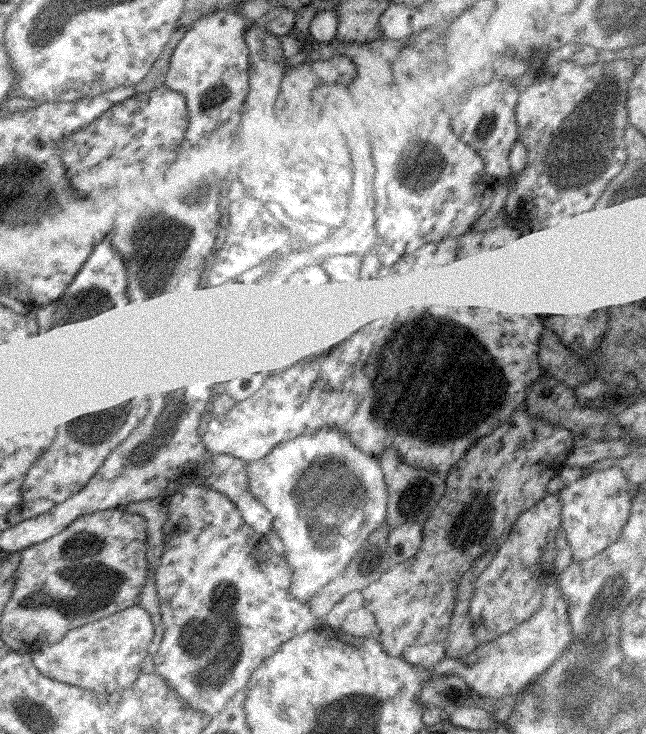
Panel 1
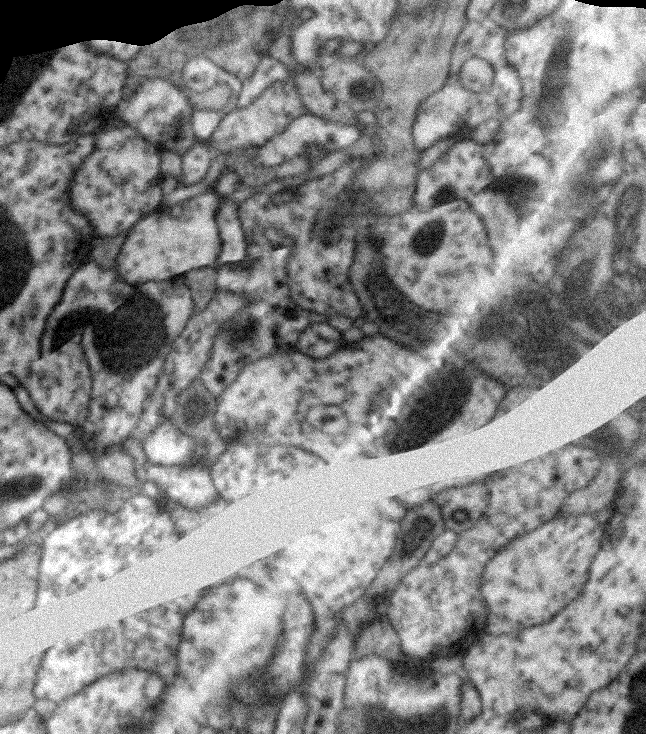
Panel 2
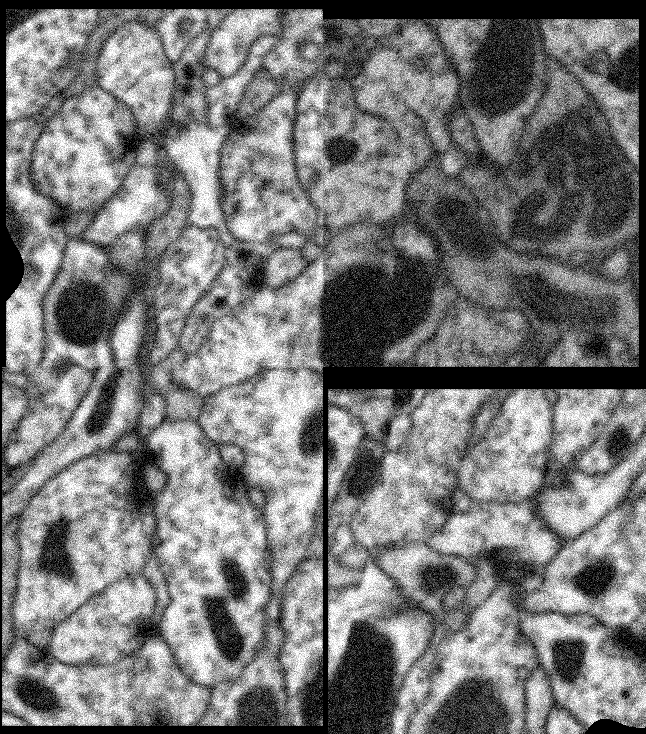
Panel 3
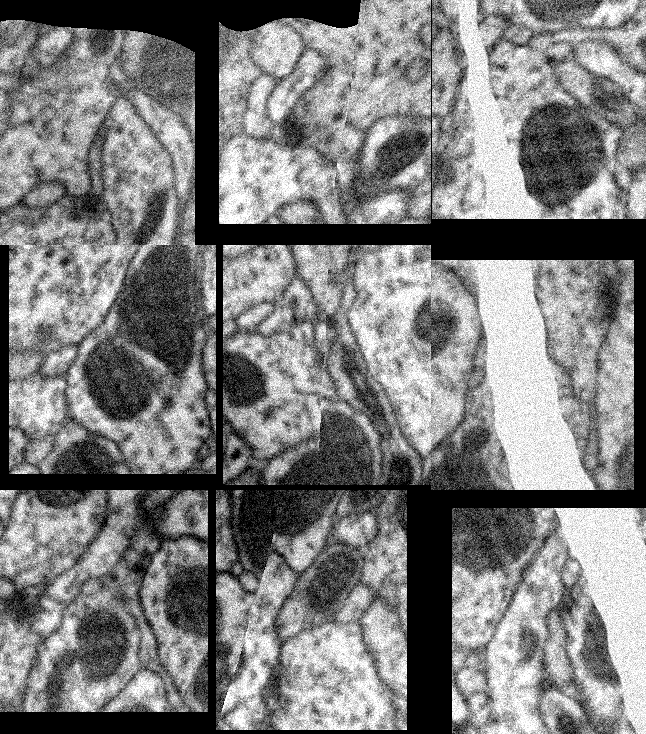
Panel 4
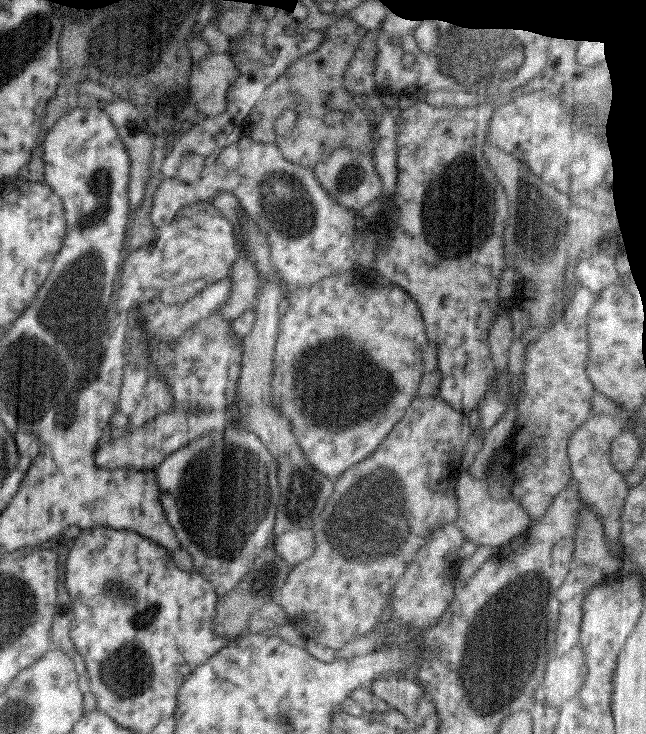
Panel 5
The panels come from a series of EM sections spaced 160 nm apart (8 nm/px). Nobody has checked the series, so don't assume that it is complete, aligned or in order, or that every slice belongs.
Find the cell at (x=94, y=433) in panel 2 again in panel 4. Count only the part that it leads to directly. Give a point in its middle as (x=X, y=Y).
(x=63, y=504)

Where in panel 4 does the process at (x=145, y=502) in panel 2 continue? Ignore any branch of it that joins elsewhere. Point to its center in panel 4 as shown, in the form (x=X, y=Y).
(x=96, y=652)

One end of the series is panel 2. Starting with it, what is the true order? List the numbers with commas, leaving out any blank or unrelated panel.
2, 3, 1, 5, 4

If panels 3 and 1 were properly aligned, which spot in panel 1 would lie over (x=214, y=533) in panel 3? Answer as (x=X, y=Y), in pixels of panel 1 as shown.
(x=219, y=586)

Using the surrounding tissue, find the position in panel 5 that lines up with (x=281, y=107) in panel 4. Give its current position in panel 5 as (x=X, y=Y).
(x=205, y=130)

